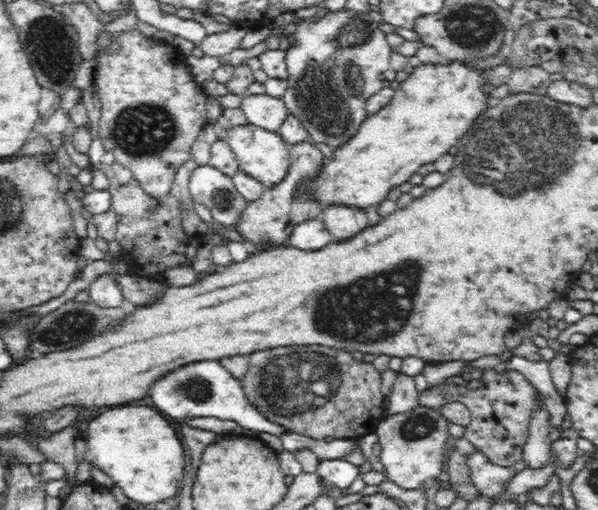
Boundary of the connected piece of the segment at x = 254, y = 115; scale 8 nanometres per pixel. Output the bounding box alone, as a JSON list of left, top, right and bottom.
[240,94,290,132]

